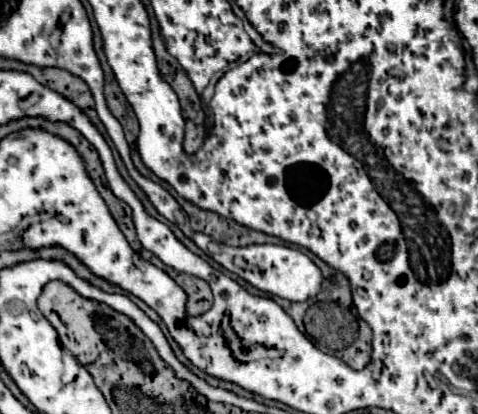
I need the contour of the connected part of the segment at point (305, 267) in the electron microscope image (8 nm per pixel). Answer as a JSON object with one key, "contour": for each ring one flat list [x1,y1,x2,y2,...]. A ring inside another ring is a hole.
{"contour":[[271,243,252,244,247,247,225,247,223,245,223,253,213,255,213,257,219,265,227,267,227,271,237,273,241,279,245,279,259,291,277,295,287,301,307,301,315,297,321,289,321,271,305,253,293,246],[233,257,241,257,243,267,237,267,233,263]]}

